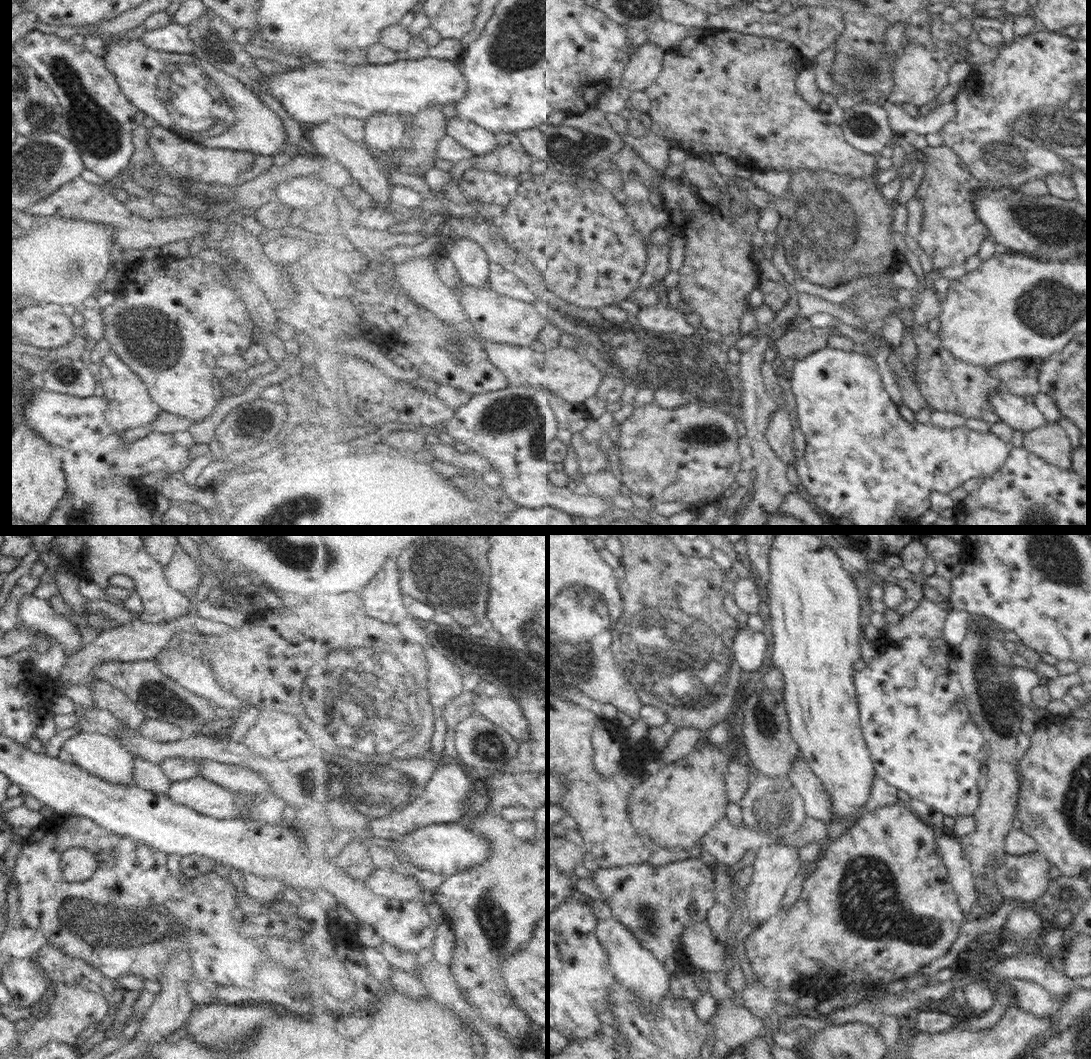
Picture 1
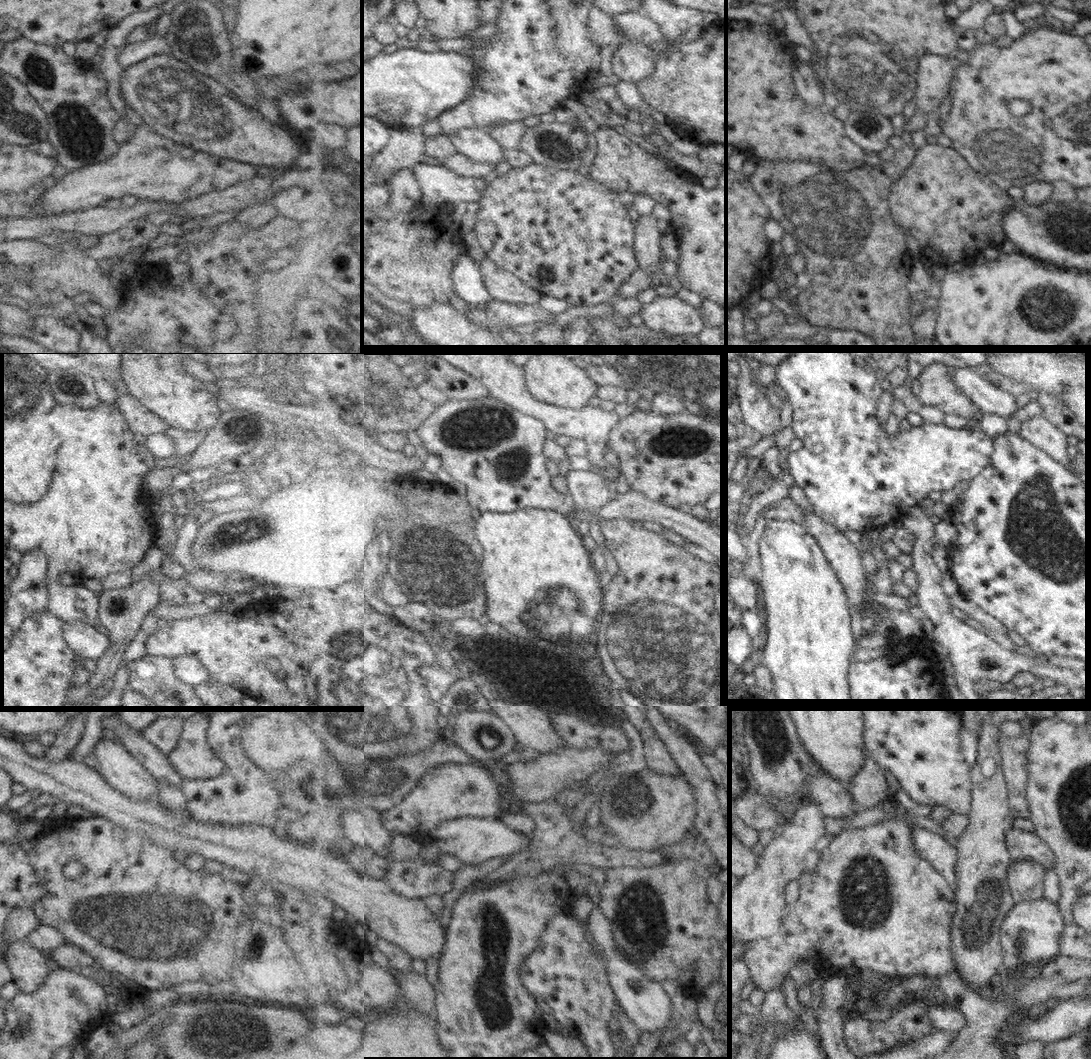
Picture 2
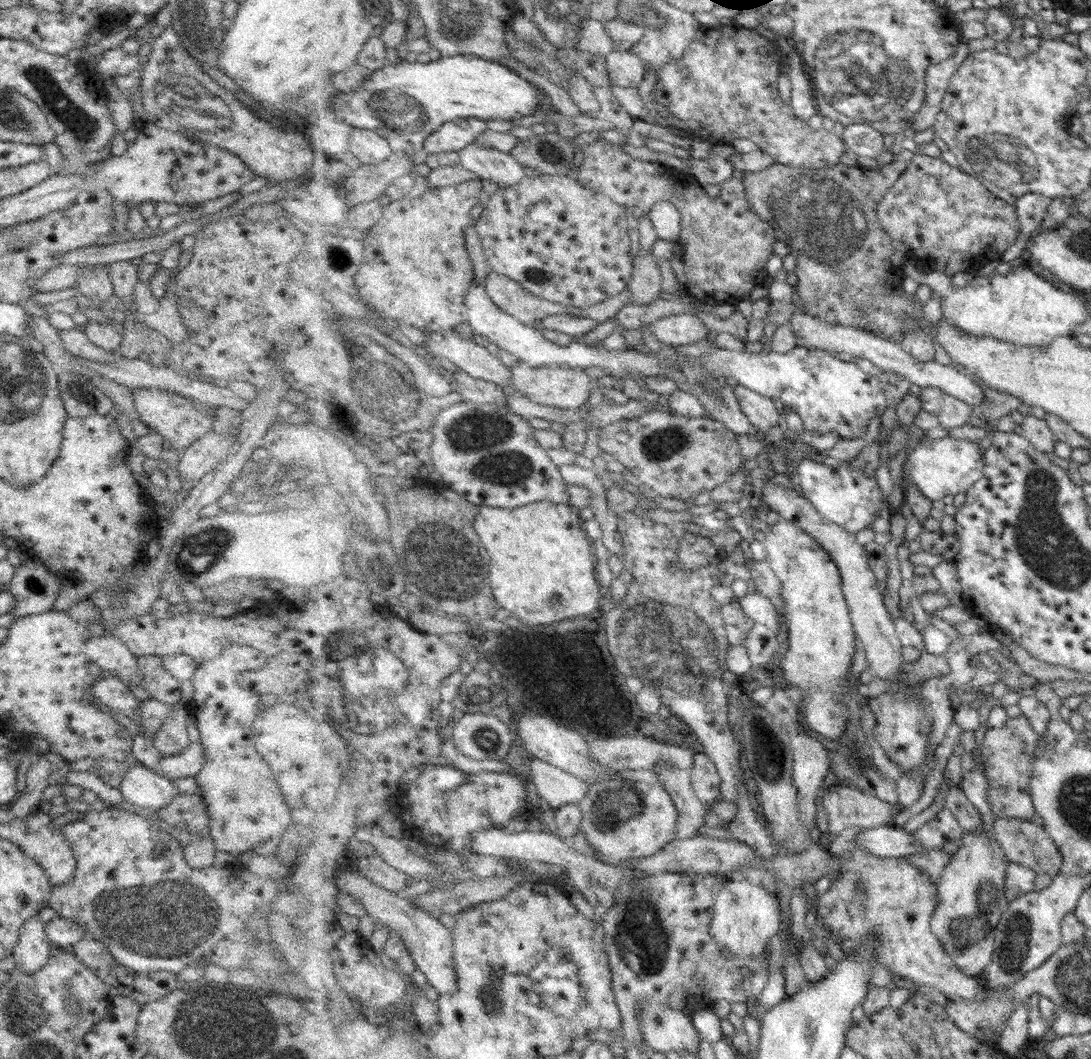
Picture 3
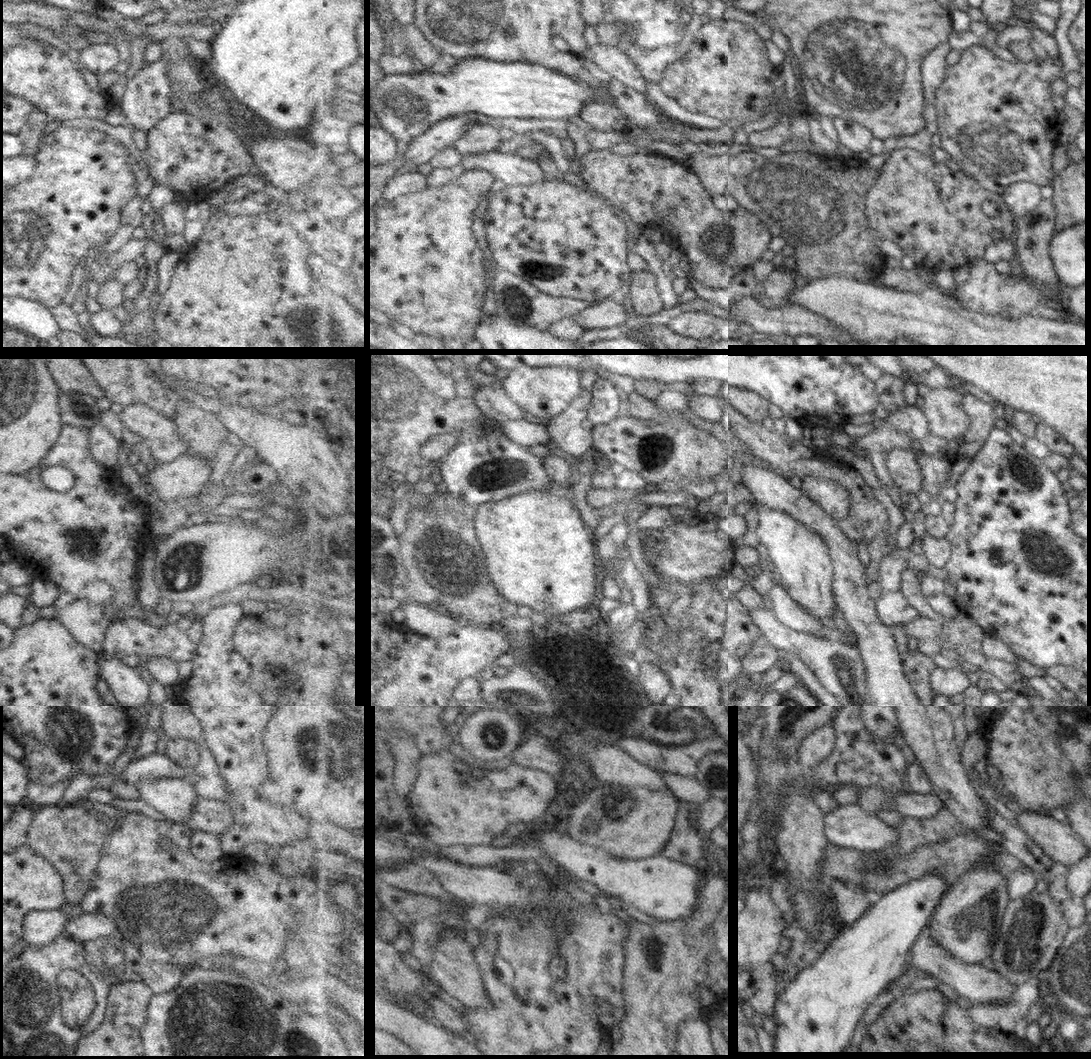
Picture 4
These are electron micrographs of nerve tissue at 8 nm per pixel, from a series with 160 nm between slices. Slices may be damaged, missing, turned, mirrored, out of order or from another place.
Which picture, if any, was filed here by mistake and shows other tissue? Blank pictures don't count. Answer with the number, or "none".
none

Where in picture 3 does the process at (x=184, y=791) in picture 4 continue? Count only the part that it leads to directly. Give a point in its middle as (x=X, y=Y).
(x=140, y=786)

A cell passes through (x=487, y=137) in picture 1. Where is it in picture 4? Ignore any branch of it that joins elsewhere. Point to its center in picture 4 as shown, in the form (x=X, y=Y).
(x=515, y=171)

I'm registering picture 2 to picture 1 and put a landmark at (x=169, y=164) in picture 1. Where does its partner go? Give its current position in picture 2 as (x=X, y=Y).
(x=154, y=169)

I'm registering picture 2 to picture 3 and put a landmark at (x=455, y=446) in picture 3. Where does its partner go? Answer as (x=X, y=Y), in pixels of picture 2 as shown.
(x=448, y=448)

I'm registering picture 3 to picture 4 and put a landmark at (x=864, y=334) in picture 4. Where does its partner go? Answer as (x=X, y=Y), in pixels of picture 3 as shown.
(x=871, y=343)

